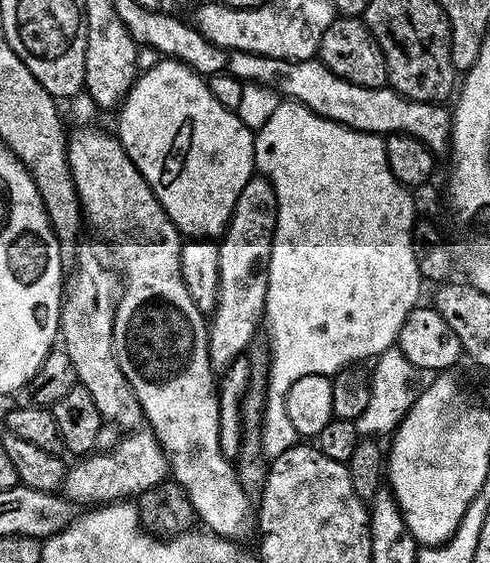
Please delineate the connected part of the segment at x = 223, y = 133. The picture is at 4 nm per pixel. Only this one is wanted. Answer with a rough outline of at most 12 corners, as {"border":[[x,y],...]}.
{"border":[[162,58],[116,135],[186,238],[221,237],[255,133]]}

